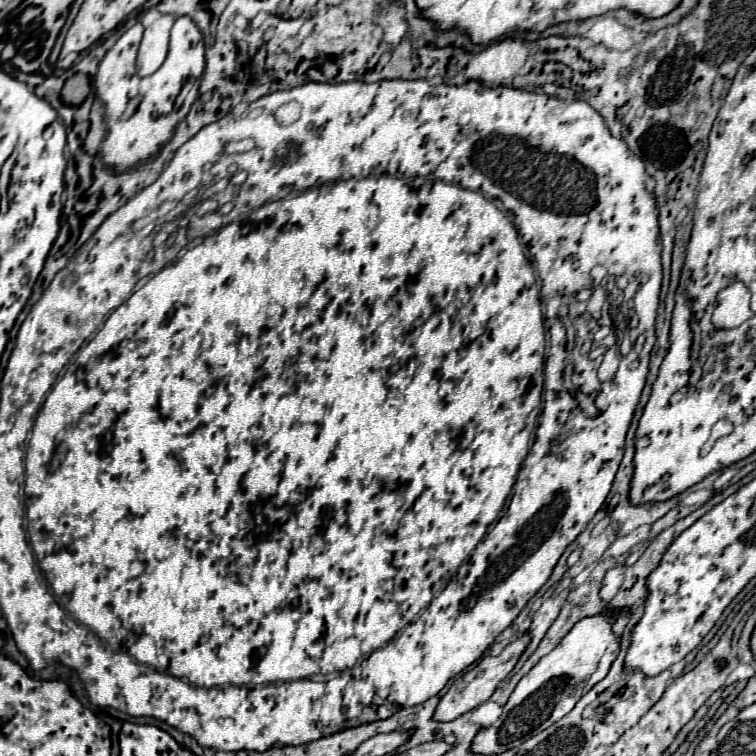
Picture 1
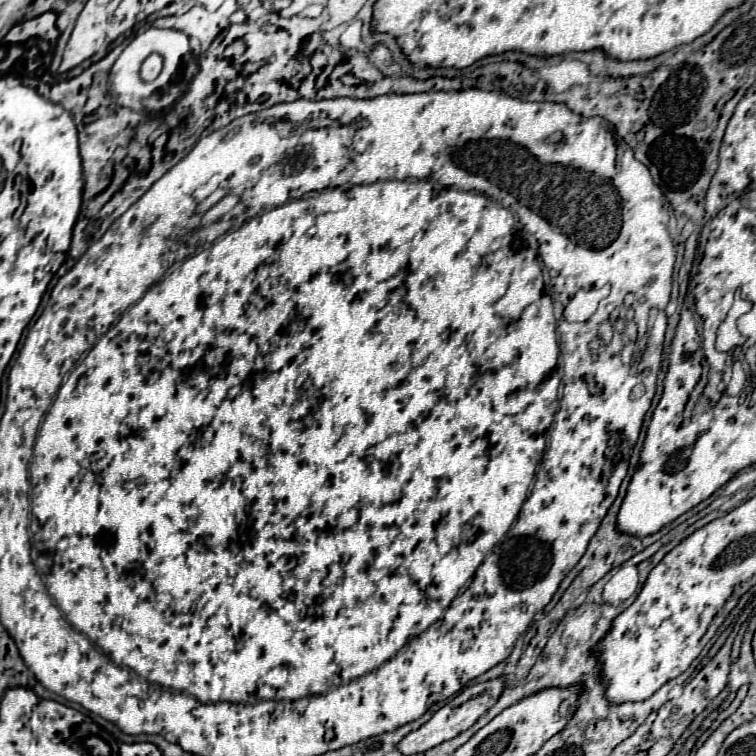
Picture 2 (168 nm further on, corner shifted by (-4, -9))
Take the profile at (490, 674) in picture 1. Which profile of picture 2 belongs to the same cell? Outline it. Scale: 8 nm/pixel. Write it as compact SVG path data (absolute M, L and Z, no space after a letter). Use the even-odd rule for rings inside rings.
M498 677L498 679L492 679L492 681L486 681L486 683L478 683L478 685L472 685L472 687L466 687L462 693L458 693L450 703L446 703L440 711L436 711L430 721L426 721L420 729L408 733L398 745L396 749L402 753L402 755L416 755L416 753L424 753L456 735L460 735L462 731L466 731L468 727L472 727L476 723L476 719L480 715L484 715L494 703L496 699L500 697L504 689L504 679Z

